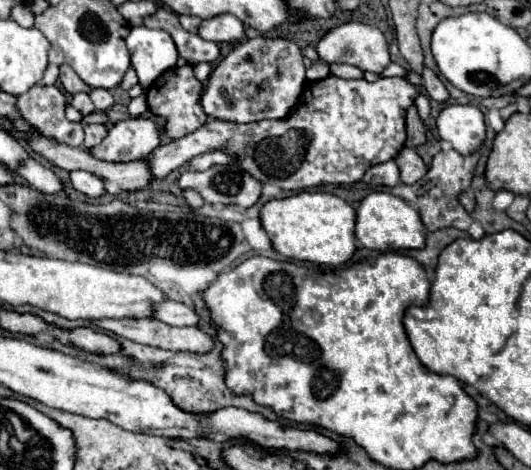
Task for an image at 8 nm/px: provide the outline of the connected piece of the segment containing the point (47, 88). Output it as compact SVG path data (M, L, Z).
M35 85L27 93L17 95L19 111L23 111L23 121L29 125L29 131L39 131L57 143L67 143L69 147L83 147L83 125L71 123L65 117L65 95L55 85Z

